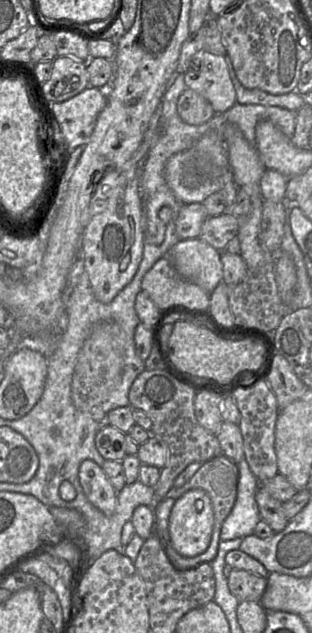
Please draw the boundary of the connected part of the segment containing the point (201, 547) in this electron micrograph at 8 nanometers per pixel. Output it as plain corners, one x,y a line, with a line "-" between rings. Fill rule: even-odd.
191,489
173,505
169,532
174,549
184,557
204,553
212,538
214,513
206,491

